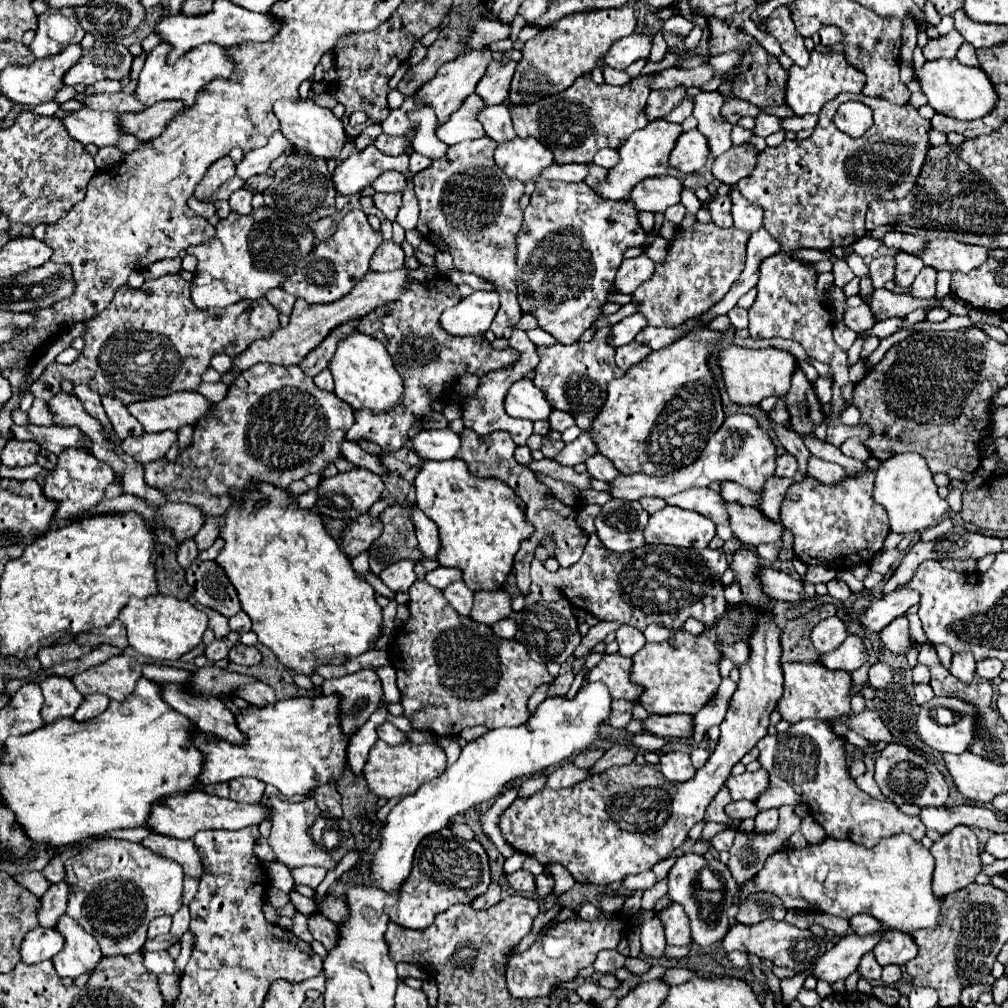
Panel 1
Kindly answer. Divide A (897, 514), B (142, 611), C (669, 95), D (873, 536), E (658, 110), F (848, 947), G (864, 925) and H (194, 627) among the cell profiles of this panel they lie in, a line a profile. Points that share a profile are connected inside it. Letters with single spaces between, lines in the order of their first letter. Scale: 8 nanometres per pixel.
A
B H
C E
D
F
G

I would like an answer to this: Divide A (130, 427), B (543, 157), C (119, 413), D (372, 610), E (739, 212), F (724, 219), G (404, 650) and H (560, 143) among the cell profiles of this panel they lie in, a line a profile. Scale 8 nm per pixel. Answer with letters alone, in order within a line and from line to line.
A C
B
D
E
F
G
H

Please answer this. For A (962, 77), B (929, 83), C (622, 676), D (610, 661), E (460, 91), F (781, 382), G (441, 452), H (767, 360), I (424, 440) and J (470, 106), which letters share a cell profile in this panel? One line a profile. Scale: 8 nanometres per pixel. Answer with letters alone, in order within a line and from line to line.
A B
C D
E
F H
G I
J

